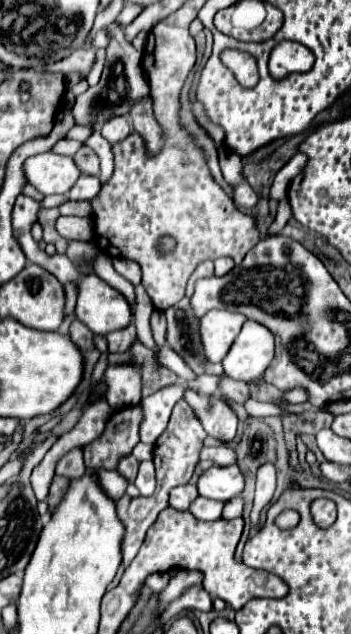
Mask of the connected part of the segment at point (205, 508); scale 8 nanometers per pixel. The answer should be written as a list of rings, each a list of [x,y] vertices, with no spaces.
[[[196,497],[196,499],[192,501],[192,505],[190,505],[190,513],[192,513],[196,519],[212,521],[212,519],[220,519],[220,515],[222,515],[222,507],[224,507],[222,501]]]

